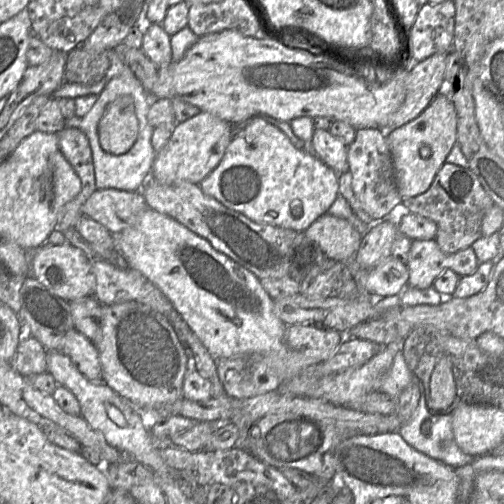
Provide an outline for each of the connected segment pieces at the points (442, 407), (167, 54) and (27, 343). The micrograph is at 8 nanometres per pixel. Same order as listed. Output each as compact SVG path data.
M442 355L431 375L430 390L426 396L429 410L434 414L451 413L455 395L452 361L448 355Z
M151 23L147 28L142 50L158 68L167 67L173 62L171 36L161 24Z
M22 324L22 338L13 356L12 365L15 368L15 370L24 377L29 376L30 374L39 374L47 371L47 349L41 344L39 340L31 336L28 332L25 332L25 330L23 330L23 324Z

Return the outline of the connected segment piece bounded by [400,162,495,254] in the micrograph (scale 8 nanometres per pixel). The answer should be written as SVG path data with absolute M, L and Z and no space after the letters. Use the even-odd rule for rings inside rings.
M445 162L429 189L418 196L403 198L400 209L435 222L437 233L434 240L439 249L445 254L454 254L471 247L476 240L482 237L482 220L494 204L477 176L469 168Z

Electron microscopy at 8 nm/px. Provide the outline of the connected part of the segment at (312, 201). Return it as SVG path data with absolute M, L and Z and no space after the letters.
M256 116L233 137L220 163L199 185L206 195L255 222L304 232L336 200L339 175L313 153L297 149L279 128Z

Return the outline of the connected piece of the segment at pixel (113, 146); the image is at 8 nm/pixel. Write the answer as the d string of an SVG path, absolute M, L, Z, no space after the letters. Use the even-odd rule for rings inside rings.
M120 96L108 107L102 117L98 134L104 151L112 155L127 153L135 144L139 133L139 121L133 98Z

